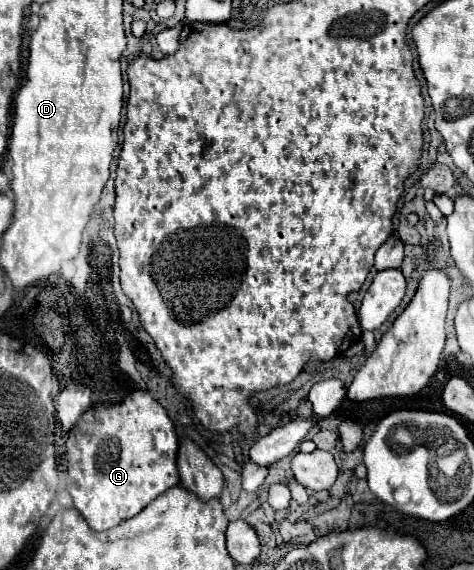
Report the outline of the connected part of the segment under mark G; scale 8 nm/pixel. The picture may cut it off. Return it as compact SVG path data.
M134 391L122 403L116 405L94 405L88 409L76 427L68 433L66 441L66 491L74 499L74 507L86 519L94 531L106 531L116 527L120 521L138 515L158 495L180 483L178 467L178 435L176 427L158 401L148 391Z

